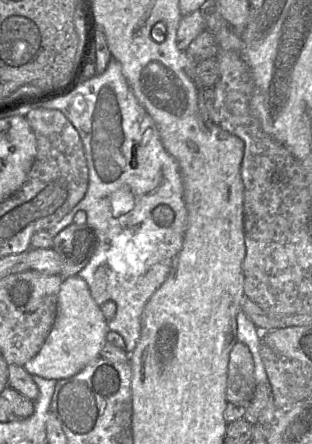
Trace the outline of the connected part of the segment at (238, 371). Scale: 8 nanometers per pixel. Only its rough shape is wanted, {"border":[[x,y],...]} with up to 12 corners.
{"border":[[237,341],[228,364],[227,402],[246,407],[255,386],[252,354]]}

